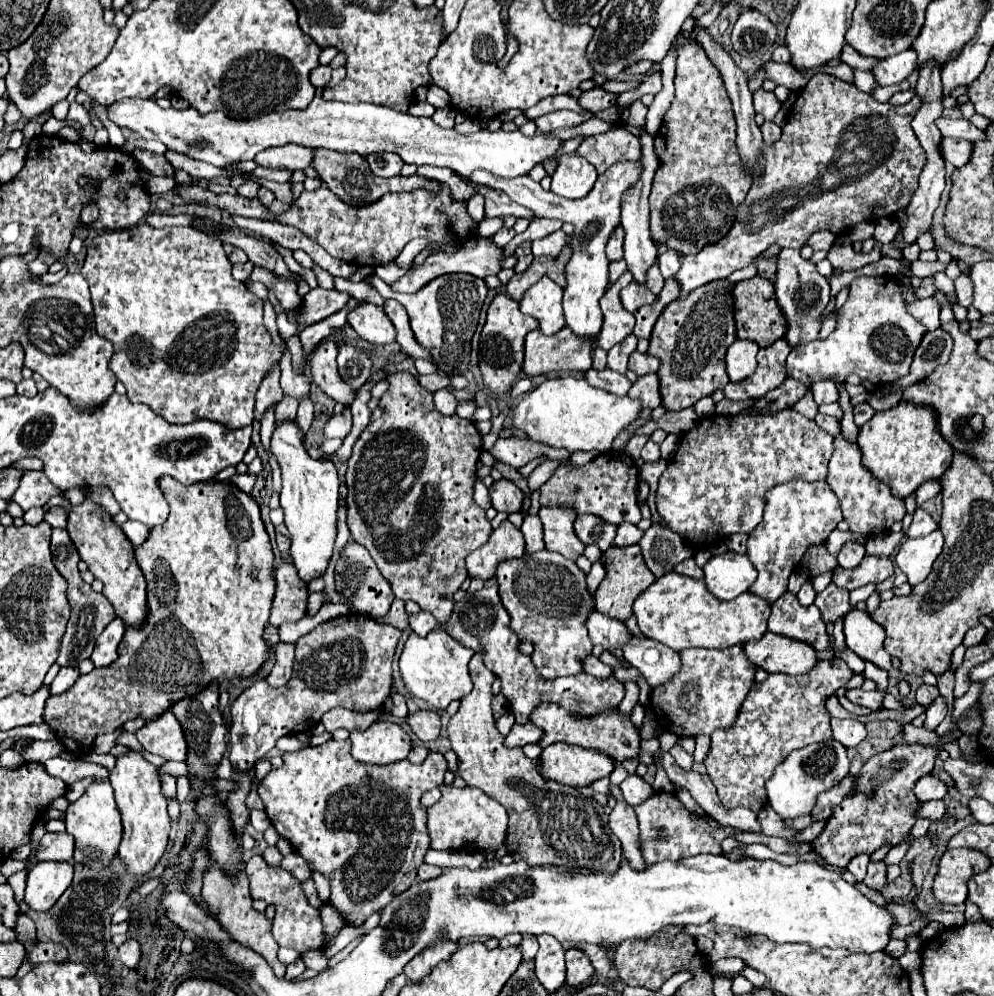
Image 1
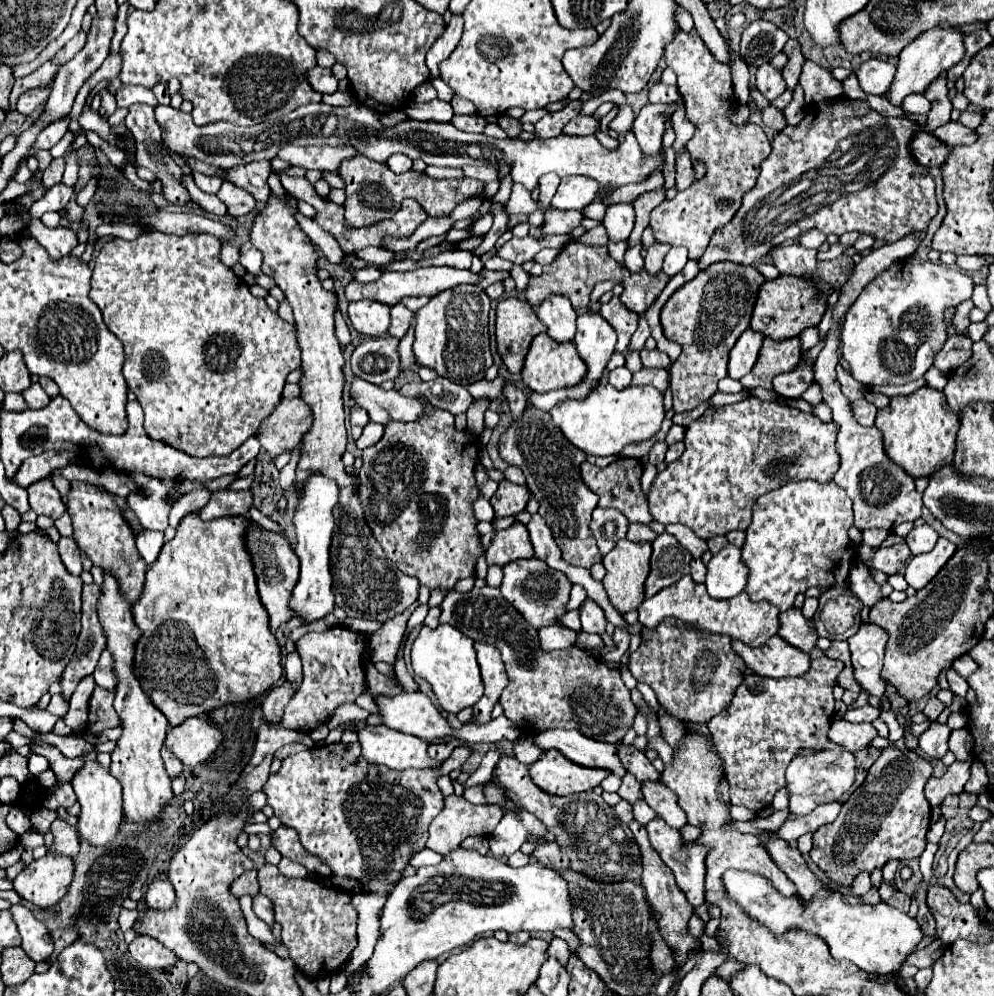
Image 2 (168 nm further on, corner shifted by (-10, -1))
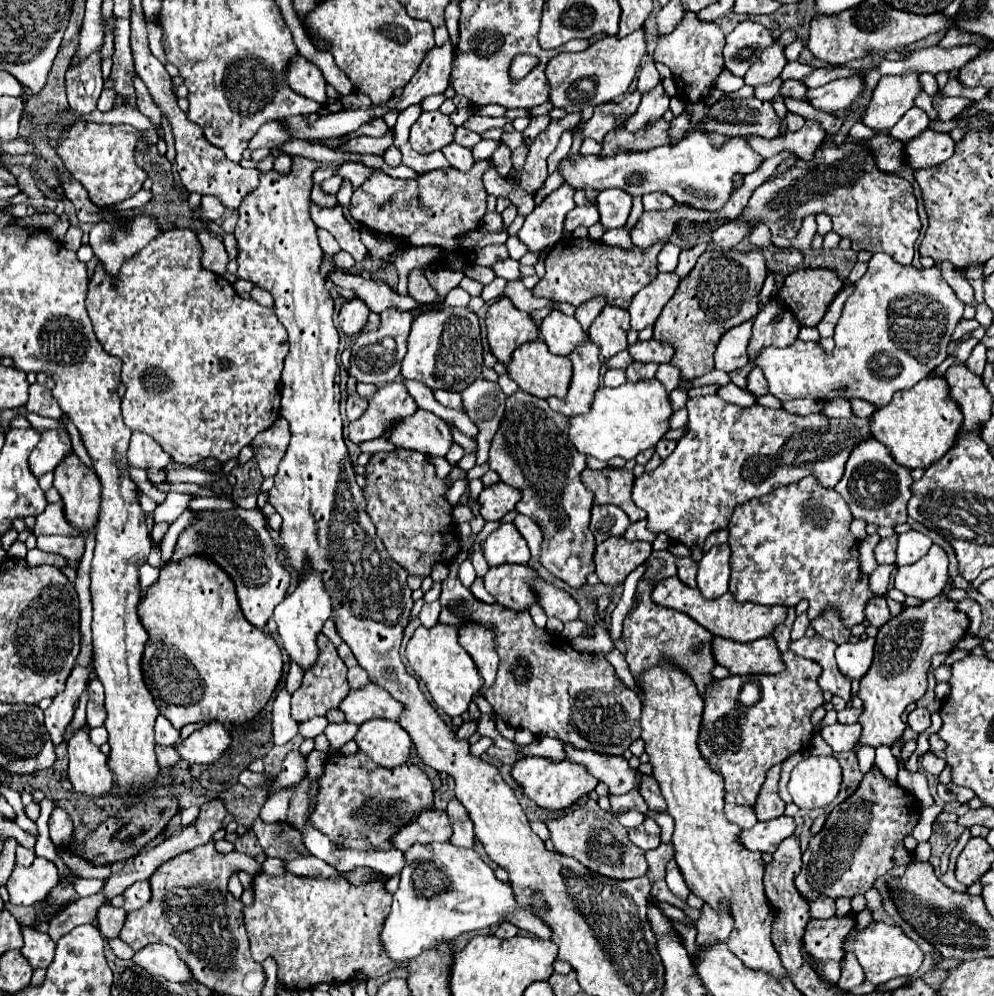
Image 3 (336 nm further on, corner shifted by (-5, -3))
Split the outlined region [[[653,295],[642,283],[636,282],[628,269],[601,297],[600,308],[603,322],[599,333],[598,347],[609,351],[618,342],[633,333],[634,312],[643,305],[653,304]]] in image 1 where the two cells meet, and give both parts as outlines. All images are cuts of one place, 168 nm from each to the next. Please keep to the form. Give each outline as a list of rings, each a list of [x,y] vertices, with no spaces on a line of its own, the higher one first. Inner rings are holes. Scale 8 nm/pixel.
[[[628,269],[625,270],[617,282],[610,283],[609,289],[601,297],[600,308],[603,322],[599,333],[598,347],[603,350],[611,350],[618,342],[633,333],[636,322],[634,313],[625,310],[619,298],[622,287],[627,286],[633,279],[632,272]]]
[[[633,279],[627,286],[622,287],[619,298],[623,308],[634,313],[643,305],[653,304],[656,295],[653,295],[645,285]]]

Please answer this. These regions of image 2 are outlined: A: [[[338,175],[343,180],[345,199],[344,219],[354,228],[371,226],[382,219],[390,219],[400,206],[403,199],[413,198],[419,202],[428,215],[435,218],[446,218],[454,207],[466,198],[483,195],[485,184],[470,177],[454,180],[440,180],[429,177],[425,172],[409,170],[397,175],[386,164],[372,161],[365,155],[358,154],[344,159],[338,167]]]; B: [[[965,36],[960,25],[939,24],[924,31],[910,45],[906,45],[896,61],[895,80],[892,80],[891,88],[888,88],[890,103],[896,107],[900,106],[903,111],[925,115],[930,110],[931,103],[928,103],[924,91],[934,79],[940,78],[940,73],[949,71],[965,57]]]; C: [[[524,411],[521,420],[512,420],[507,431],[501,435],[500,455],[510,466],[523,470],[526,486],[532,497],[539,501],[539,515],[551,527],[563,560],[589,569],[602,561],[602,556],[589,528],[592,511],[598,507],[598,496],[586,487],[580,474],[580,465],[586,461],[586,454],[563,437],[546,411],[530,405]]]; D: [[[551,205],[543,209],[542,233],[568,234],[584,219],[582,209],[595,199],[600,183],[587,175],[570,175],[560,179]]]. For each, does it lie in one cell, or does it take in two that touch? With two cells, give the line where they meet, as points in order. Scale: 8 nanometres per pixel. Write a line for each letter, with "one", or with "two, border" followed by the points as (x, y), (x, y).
A: one
B: two, border (923, 94), (908, 94), (900, 102), (900, 106)
C: one
D: two, border (550, 205), (557, 209), (581, 210)

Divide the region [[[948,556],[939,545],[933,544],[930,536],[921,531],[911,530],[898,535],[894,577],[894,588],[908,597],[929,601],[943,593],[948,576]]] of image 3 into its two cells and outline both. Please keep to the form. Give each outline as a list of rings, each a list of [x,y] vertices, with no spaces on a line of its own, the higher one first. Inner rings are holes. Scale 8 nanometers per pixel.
[[[911,530],[898,535],[895,568],[916,563],[932,545],[930,536],[921,531]]]
[[[933,544],[928,553],[916,563],[896,568],[894,588],[908,597],[929,601],[941,595],[950,581],[948,564],[945,551]]]

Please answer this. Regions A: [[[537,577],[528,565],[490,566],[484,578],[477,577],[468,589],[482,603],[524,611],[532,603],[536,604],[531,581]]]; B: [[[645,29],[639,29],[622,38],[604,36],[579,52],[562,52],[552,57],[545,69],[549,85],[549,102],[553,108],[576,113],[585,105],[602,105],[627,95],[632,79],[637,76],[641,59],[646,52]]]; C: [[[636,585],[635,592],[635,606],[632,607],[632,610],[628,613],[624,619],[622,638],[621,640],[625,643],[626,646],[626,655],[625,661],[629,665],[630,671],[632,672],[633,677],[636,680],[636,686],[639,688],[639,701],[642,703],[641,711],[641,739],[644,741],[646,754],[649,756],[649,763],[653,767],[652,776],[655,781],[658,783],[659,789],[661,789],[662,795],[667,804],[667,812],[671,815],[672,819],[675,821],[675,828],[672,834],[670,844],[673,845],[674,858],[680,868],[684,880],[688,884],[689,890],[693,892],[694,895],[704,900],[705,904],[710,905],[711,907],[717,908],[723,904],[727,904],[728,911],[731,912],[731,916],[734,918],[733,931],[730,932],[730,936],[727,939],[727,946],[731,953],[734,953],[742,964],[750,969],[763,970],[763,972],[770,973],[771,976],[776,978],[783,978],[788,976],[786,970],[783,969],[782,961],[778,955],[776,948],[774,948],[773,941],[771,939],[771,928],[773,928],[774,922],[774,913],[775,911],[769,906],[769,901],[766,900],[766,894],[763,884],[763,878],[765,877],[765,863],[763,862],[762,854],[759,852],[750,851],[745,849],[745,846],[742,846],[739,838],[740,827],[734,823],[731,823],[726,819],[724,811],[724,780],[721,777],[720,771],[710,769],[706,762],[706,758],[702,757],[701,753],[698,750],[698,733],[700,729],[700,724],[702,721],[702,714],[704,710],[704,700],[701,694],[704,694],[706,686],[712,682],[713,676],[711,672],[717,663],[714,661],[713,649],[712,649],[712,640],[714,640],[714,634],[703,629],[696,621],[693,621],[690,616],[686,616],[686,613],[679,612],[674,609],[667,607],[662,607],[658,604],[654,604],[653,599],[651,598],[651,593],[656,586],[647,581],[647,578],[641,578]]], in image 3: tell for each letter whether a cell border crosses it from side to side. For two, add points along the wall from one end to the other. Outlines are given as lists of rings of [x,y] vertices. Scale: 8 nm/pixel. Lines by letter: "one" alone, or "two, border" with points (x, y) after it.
A: two, border (483, 579), (484, 588), (494, 597), (497, 603)
B: one
C: two, border (634, 677), (656, 663), (671, 663), (679, 667), (693, 681), (701, 693)

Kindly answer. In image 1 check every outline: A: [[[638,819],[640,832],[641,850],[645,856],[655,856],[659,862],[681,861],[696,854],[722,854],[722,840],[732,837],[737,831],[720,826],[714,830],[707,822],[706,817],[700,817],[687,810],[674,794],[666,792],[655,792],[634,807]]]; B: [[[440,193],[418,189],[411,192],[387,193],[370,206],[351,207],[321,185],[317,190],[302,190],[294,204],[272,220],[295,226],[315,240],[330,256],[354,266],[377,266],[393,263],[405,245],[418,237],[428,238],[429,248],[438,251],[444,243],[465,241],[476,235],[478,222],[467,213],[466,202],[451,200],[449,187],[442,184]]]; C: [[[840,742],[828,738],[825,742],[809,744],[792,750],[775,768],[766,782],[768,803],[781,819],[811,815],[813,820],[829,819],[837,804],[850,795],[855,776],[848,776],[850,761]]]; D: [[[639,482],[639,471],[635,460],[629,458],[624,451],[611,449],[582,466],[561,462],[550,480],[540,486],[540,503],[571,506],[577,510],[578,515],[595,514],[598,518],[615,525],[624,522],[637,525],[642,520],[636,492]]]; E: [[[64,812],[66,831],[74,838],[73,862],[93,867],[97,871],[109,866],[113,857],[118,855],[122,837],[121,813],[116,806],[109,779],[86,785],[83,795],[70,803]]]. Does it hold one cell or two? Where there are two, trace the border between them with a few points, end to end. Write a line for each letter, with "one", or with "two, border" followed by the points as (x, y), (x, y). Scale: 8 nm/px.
A: one
B: one
C: two, border (848, 776), (843, 777), (831, 789), (820, 793), (809, 810), (810, 814)
D: one
E: one

